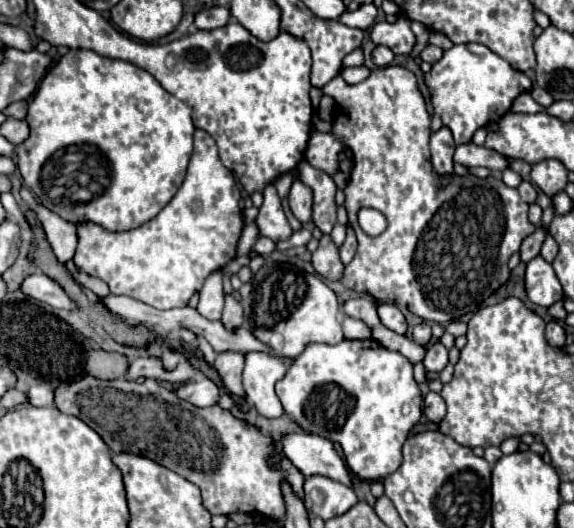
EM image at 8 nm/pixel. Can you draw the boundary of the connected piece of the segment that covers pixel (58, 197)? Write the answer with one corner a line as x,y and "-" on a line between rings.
76,49
76,51
68,51
66,55
60,57
60,61
48,69
48,73
44,75
44,79
40,81
36,93
30,99
30,109
26,115
26,123
30,127
30,135
24,143
20,143
16,147
16,157
18,157
18,169
22,173
24,185
28,189
32,189
32,193
38,197
38,201
54,211
56,215
60,215
66,221
72,223
82,223
82,221
92,221
102,225
108,231
128,231
134,229
146,221
150,221
152,217
156,217
160,213
160,209
174,197
174,193
178,191
178,187
184,181
186,175
186,167
192,155
192,133
194,133
194,125
192,125
192,117
190,117
190,107
186,103
182,103
180,99
172,97
156,79
154,75
150,75
148,71
136,67
130,61
122,61
122,59
108,59
102,57
94,51
88,49

